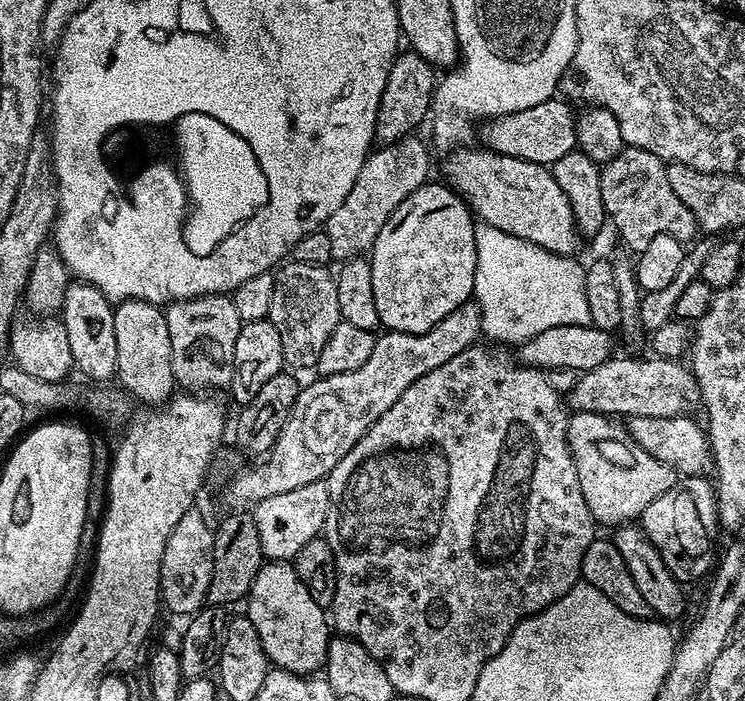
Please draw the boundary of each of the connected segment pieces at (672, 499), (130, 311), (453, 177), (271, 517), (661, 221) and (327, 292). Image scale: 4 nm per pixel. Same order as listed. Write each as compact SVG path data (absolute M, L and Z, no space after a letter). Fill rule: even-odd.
M704 482L693 484L696 485L692 492L685 496L680 486L666 490L662 498L654 498L654 502L650 502L638 517L639 527L648 535L658 554L662 554L662 562L666 562L670 574L674 574L674 578L684 586L688 586L691 580L700 580L704 575L707 577L713 571L718 556L715 548L720 515L716 509L716 493Z
M122 300L114 308L114 339L118 341L118 366L115 379L133 401L141 400L144 406L163 406L172 399L178 385L174 378L170 358L170 326L166 326L164 308L145 300Z
M491 150L456 152L448 160L447 183L483 223L525 240L535 248L544 248L556 256L572 258L582 237L576 228L576 216L570 210L566 194L543 164L510 158Z
M327 479L315 480L301 488L286 490L286 494L274 494L260 501L255 505L254 519L265 557L272 562L295 561L298 550L323 533L329 506Z
M625 147L608 164L600 169L602 206L605 217L616 227L623 247L638 254L659 236L669 236L681 242L697 239L698 229L694 214L682 206L682 198L674 194L670 178L666 178L668 164L659 160L650 150Z
M284 262L275 273L274 295L267 319L282 338L284 363L289 369L315 369L330 334L334 334L334 326L342 323L338 310L336 277L328 271L327 267Z

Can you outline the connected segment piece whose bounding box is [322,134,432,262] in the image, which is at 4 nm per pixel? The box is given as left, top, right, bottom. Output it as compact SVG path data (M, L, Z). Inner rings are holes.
M409 134L404 139L377 147L369 155L362 166L362 174L354 182L350 194L346 194L342 206L330 214L324 223L323 232L330 238L330 254L333 261L343 262L353 260L355 256L364 256L374 246L378 234L382 234L382 226L418 190L422 185L429 183L428 167L432 160L428 157L428 148L415 135Z

